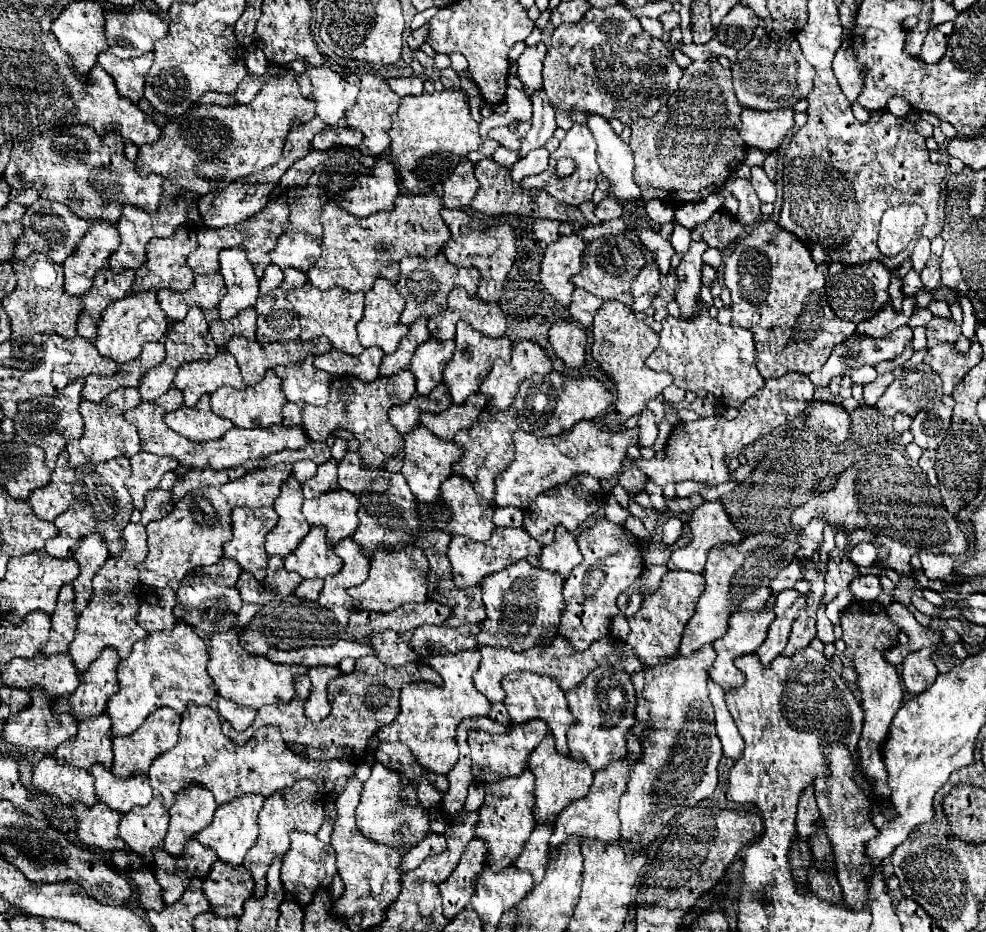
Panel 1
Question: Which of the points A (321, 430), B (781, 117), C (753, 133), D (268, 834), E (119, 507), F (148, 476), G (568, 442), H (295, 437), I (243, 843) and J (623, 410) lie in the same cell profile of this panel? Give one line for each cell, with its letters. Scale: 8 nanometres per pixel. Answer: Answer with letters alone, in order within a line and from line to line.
A
B C
D
E
F
G
H
I
J

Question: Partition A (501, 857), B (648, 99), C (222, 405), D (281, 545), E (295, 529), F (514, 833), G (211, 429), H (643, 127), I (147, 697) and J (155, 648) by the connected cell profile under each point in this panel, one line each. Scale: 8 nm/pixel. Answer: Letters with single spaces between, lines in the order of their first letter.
A F
B
C
D E
G
H
I J

